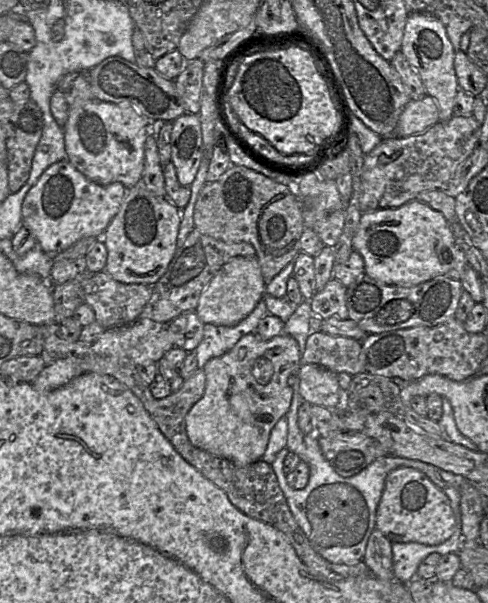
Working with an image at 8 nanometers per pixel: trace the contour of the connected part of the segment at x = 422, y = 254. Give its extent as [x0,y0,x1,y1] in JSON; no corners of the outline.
[352,200,457,286]

